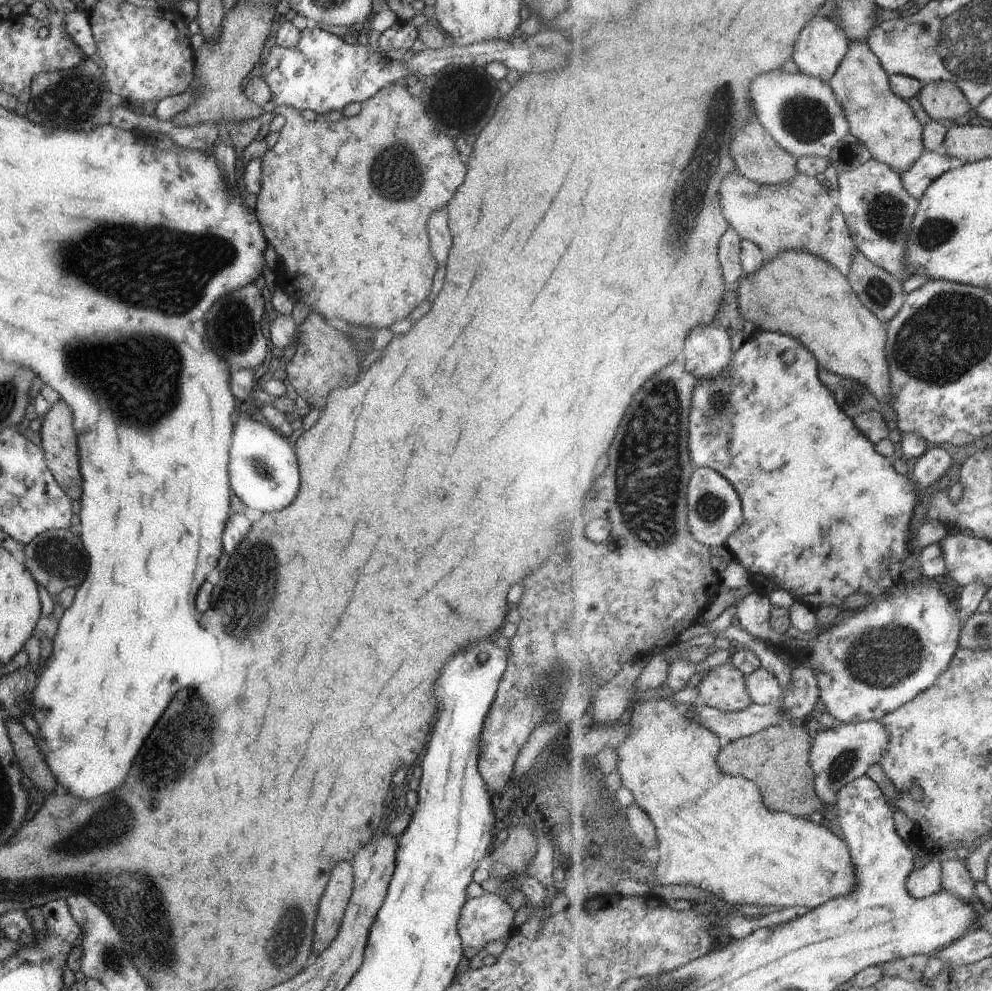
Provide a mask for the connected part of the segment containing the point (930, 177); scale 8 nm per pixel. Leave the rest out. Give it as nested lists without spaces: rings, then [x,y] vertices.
[[[925,151],[922,158],[915,162],[907,172],[903,172],[902,180],[906,190],[913,198],[921,199],[925,196],[927,188],[944,173],[963,166],[959,158],[951,158],[949,154]]]

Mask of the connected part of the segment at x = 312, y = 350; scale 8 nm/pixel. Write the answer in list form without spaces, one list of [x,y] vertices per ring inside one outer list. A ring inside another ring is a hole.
[[[315,312],[307,315],[307,318],[299,324],[297,332],[295,352],[285,364],[287,380],[309,408],[321,412],[324,399],[331,390],[350,386],[358,380],[359,363],[364,355],[353,348],[353,344],[343,332],[327,325],[324,318]]]

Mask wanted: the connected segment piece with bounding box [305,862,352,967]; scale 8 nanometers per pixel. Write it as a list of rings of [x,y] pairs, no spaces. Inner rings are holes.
[[[337,862],[331,870],[329,882],[317,906],[313,944],[305,967],[314,962],[315,956],[325,950],[337,935],[342,917],[352,892],[352,868],[349,862]]]

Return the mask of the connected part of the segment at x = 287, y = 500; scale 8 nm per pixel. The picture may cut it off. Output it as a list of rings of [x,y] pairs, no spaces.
[[[242,407],[237,410],[239,418],[233,426],[231,434],[231,450],[229,450],[229,486],[232,494],[246,508],[259,512],[275,512],[283,506],[291,504],[295,496],[299,476],[297,476],[297,460],[294,447],[287,442],[287,437],[276,430],[267,428],[257,420],[250,418],[249,413]]]

